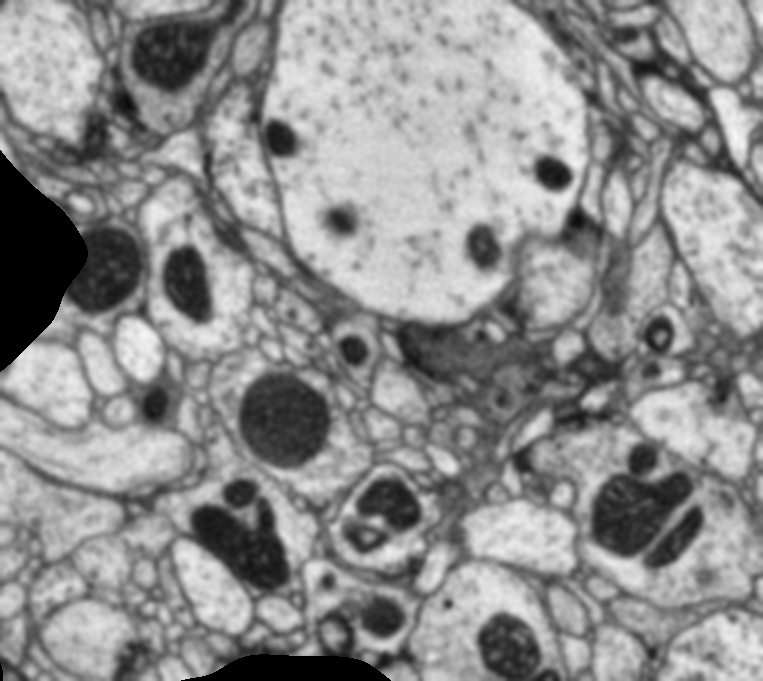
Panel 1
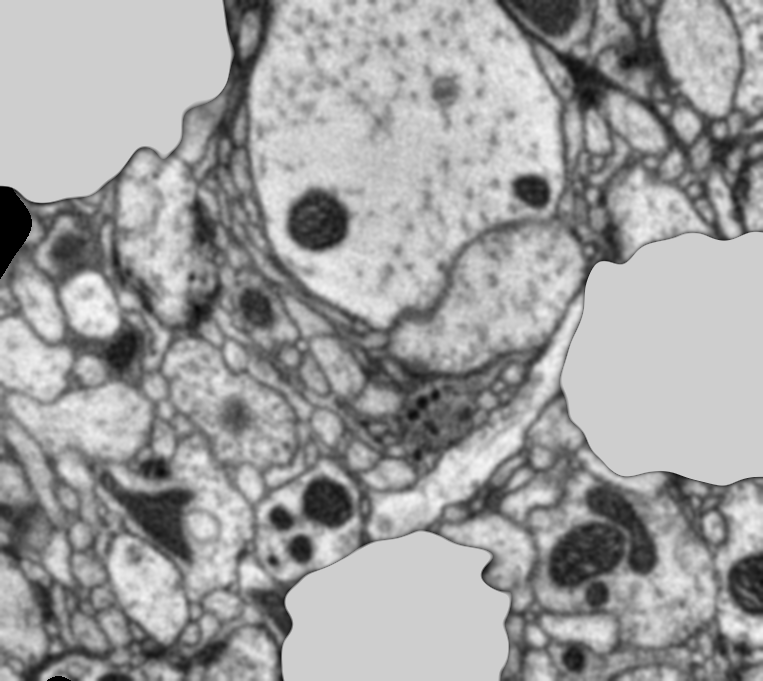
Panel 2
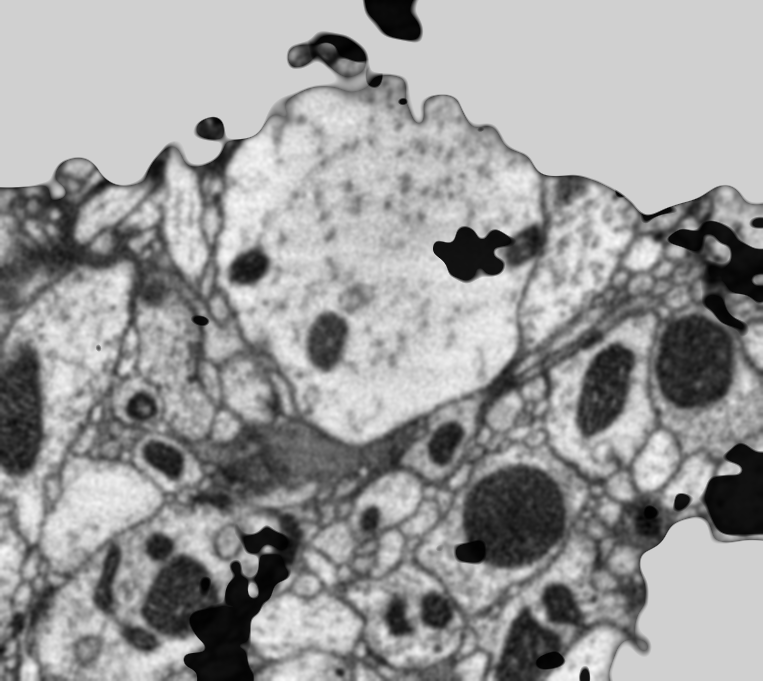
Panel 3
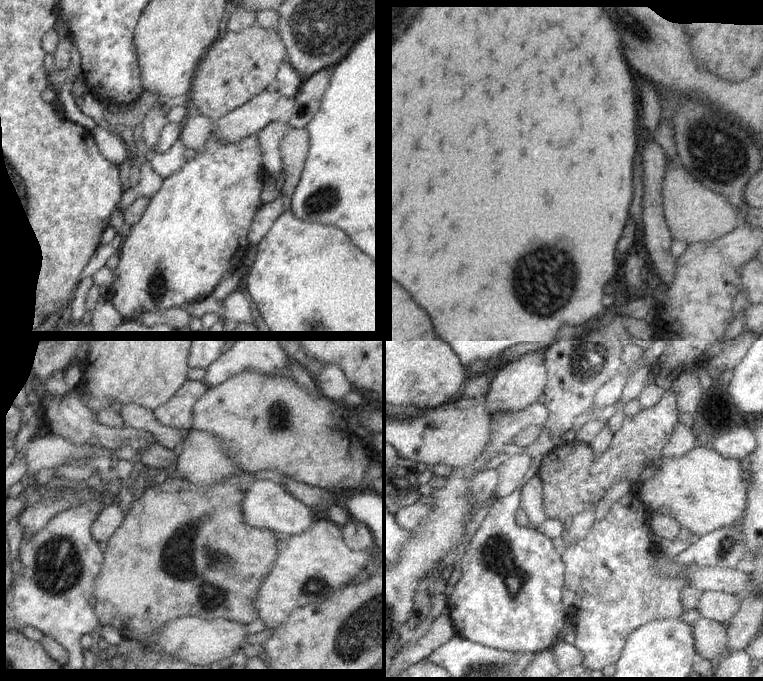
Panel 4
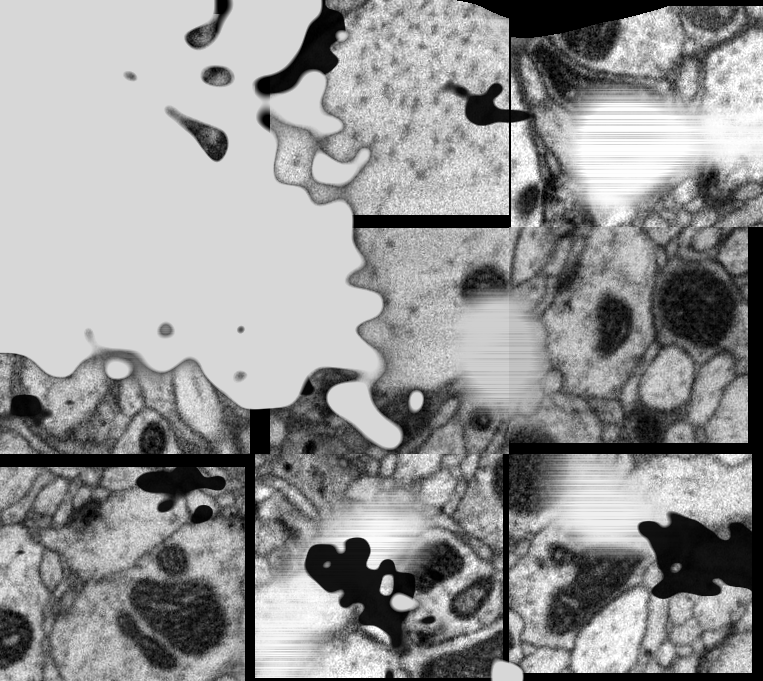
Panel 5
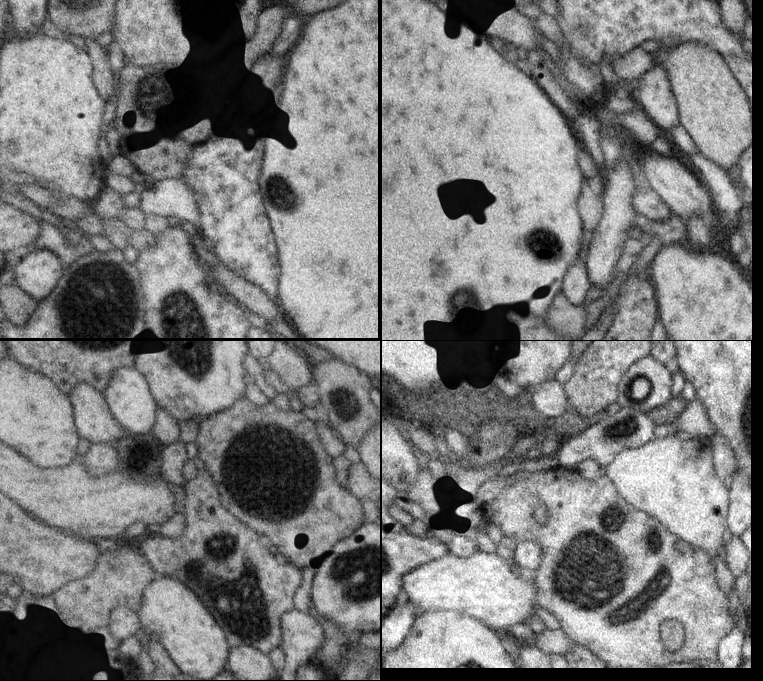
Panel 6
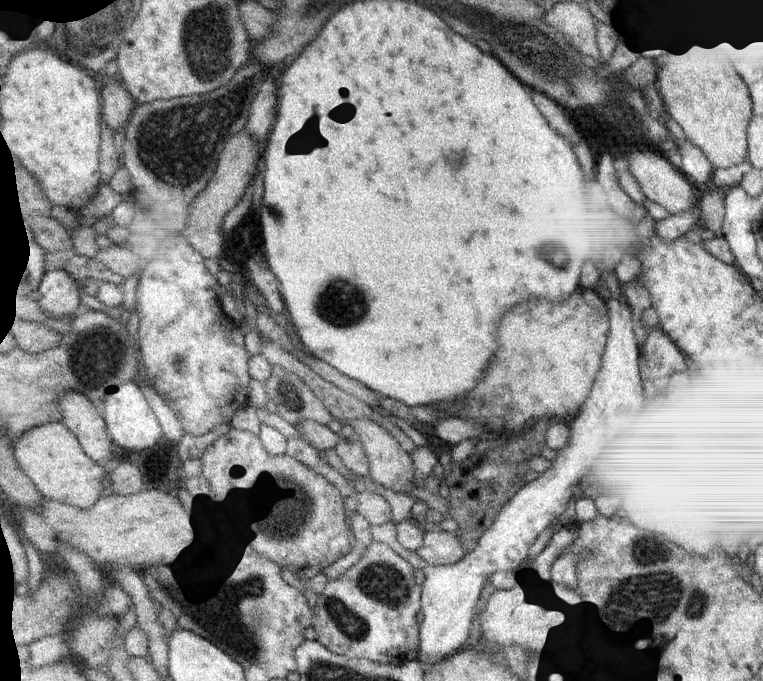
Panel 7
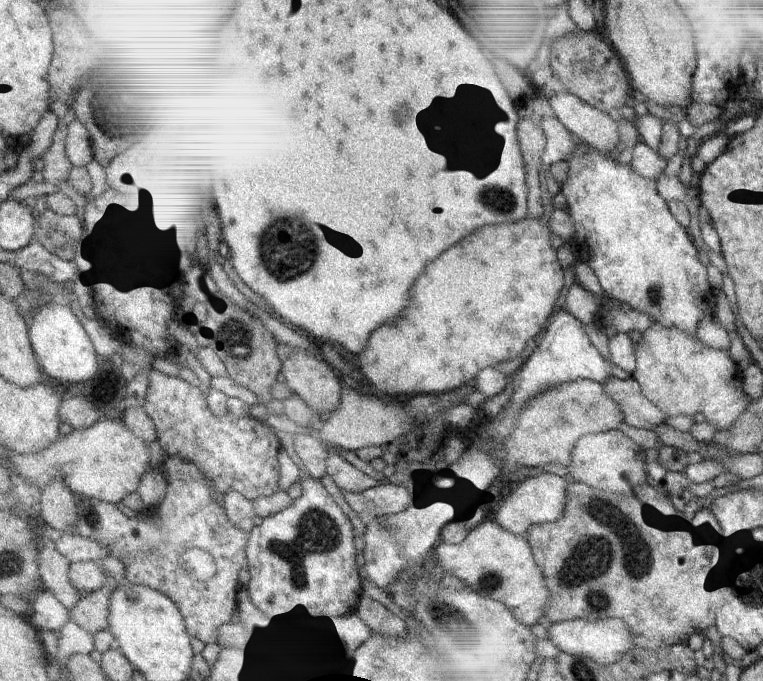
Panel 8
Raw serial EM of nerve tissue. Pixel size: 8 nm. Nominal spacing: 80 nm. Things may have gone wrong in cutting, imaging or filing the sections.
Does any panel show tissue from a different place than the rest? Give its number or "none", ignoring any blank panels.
none

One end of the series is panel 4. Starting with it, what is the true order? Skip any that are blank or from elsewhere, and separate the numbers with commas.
4, 8, 2, 7, 5, 1, 6, 3

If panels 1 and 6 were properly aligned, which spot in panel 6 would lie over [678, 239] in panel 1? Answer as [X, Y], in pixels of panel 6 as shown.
[662, 309]

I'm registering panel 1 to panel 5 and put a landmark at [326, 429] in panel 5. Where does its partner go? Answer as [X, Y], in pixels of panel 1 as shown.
[507, 348]

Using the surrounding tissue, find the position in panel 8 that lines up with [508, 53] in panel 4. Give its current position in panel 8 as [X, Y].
[334, 20]

